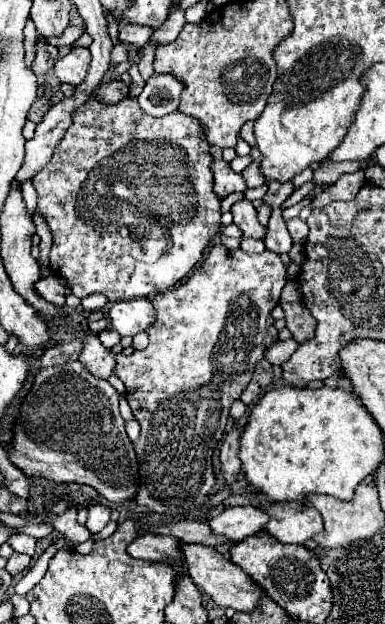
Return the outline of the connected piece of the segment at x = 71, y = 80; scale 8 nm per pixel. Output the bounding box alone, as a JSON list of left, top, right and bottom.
[54,48,90,86]

